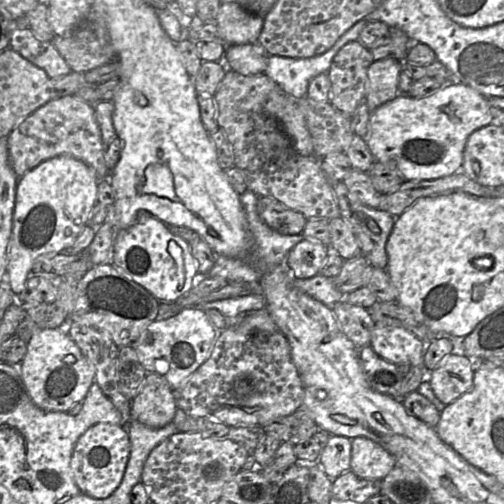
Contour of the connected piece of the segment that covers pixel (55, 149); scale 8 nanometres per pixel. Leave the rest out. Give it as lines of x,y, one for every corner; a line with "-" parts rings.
76,95
53,99
24,118
7,136
9,161
18,178
41,162
60,155
70,155
89,165
98,180
107,179
111,170
105,162
105,149
94,104

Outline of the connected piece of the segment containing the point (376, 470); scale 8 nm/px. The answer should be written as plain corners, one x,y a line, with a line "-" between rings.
365,437
351,439
350,471
363,479
382,480
396,465
381,445

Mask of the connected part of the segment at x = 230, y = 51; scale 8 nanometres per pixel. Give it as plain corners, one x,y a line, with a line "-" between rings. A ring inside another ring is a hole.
259,43
227,45
223,61
228,69
242,75
264,73
268,63
268,53

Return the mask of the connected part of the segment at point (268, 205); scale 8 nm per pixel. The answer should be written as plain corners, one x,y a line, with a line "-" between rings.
269,196
258,198
257,213
265,224
283,235
301,234
307,222
301,212

